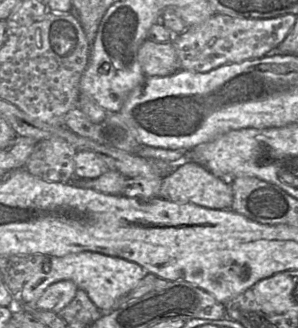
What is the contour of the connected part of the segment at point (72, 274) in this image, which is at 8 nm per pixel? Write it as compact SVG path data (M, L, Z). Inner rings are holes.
M85 251L62 257L50 257L43 270L25 282L17 299L24 306L33 306L50 285L61 280L71 280L78 289L82 289L88 294L101 312L107 312L118 300L127 295L146 274L147 271L135 262L98 252Z

